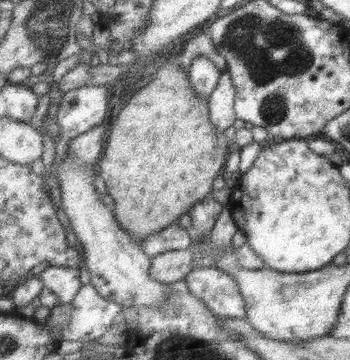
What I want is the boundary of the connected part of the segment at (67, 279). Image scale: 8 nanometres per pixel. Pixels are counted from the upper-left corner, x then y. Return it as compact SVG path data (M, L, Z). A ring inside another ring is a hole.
M50 266L39 274L39 280L57 295L59 304L70 304L86 279L78 267Z

